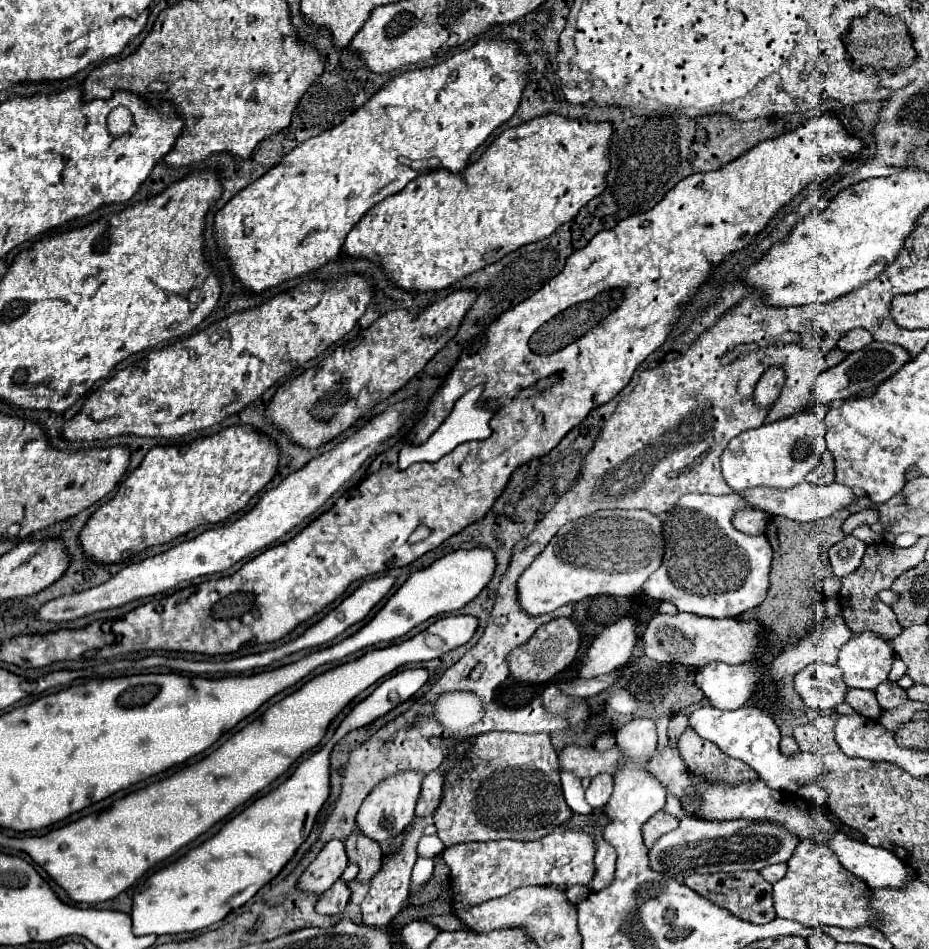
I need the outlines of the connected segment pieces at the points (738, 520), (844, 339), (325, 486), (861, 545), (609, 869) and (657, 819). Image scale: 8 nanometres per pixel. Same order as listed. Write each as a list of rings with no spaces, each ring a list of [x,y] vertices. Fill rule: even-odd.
[[[740,509],[740,511],[736,511],[732,523],[734,523],[736,529],[740,529],[744,533],[760,535],[760,533],[764,533],[768,519],[766,519],[764,511],[758,511],[758,509]]]
[[[852,329],[852,331],[848,331],[840,337],[838,347],[846,353],[852,353],[852,351],[858,351],[858,349],[866,347],[872,341],[874,341],[874,337],[866,329]]]
[[[412,399],[388,407],[384,413],[376,415],[364,427],[360,427],[350,439],[340,443],[334,451],[322,453],[320,457],[312,459],[300,471],[290,473],[276,489],[266,491],[260,497],[260,501],[256,503],[256,507],[252,511],[248,511],[246,515],[242,515],[232,525],[208,529],[208,531],[200,533],[198,537],[168,549],[166,553],[148,557],[140,563],[132,563],[98,587],[92,587],[92,589],[82,591],[82,593],[52,599],[36,611],[36,619],[38,621],[54,621],[54,623],[74,621],[74,619],[80,619],[80,617],[86,617],[86,615],[92,615],[98,611],[122,607],[134,599],[144,599],[144,597],[164,593],[182,581],[190,581],[196,577],[204,577],[204,575],[212,575],[212,573],[220,573],[220,571],[230,569],[234,563],[238,563],[238,561],[246,559],[248,555],[272,545],[284,533],[288,533],[298,523],[302,523],[308,515],[312,515],[320,505],[324,505],[324,501],[330,499],[330,495],[336,493],[360,469],[360,465],[376,451],[376,447],[380,443],[384,443],[390,435],[398,433],[398,429],[404,423],[404,417],[408,417],[412,413],[412,409],[414,409]]]
[[[846,535],[842,541],[832,545],[828,552],[834,574],[839,578],[850,575],[860,563],[866,551],[866,543],[856,539],[854,535]]]
[[[594,827],[596,833],[596,875],[592,879],[592,883],[588,883],[590,891],[600,891],[604,887],[608,887],[614,881],[614,869],[616,869],[616,851],[602,839],[602,829]]]
[[[658,811],[656,815],[652,815],[644,827],[642,827],[642,837],[644,837],[644,845],[646,847],[652,847],[656,839],[660,839],[660,835],[666,835],[670,833],[672,829],[678,827],[678,819],[664,813],[664,811]]]

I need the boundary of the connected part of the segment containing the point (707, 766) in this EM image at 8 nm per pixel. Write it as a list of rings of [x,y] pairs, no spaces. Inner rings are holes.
[[[690,727],[680,735],[678,749],[684,763],[696,771],[696,775],[706,775],[712,781],[732,779],[732,783],[740,779],[756,779],[756,771],[752,771],[752,767],[738,759],[728,759],[728,755],[720,753],[720,749],[706,739],[700,739],[700,735],[696,735]]]

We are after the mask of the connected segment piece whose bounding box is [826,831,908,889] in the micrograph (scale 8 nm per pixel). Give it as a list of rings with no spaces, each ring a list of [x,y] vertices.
[[[836,831],[836,833],[830,833],[828,839],[826,839],[826,845],[834,851],[834,855],[838,857],[838,861],[852,873],[856,875],[858,879],[862,879],[870,889],[892,889],[892,887],[898,887],[902,889],[906,883],[908,883],[908,875],[906,875],[906,867],[904,863],[888,849],[884,847],[872,847],[864,841],[856,841],[856,839],[850,839],[848,835]]]

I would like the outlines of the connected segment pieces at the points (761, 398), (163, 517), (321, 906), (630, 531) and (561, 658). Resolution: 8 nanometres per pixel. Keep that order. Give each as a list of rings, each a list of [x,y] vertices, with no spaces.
[[[770,367],[758,381],[754,397],[756,403],[762,407],[770,407],[774,405],[774,401],[778,399],[780,391],[784,387],[784,371],[780,371],[778,367]]]
[[[250,425],[222,429],[212,437],[196,439],[186,447],[154,447],[148,451],[144,461],[120,483],[116,495],[88,519],[80,531],[82,551],[88,561],[110,565],[122,561],[128,551],[130,555],[138,555],[148,547],[170,543],[176,537],[196,529],[198,525],[220,523],[244,509],[248,501],[276,475],[276,467],[278,447]]]
[[[338,879],[328,891],[324,891],[316,903],[316,911],[322,915],[338,915],[344,911],[350,899],[350,889],[342,879]]]
[[[596,511],[588,517],[566,523],[552,541],[544,547],[544,551],[532,561],[530,567],[518,577],[518,603],[526,615],[538,617],[552,613],[554,609],[578,603],[584,597],[594,595],[616,595],[630,597],[634,595],[644,581],[660,567],[664,555],[664,539],[662,539],[662,521],[648,511]]]
[[[556,617],[556,619],[540,625],[528,643],[524,643],[522,647],[514,649],[508,655],[510,675],[518,681],[528,681],[528,683],[550,681],[556,673],[564,671],[576,659],[578,647],[580,647],[580,631],[578,631],[576,623],[570,617]]]

